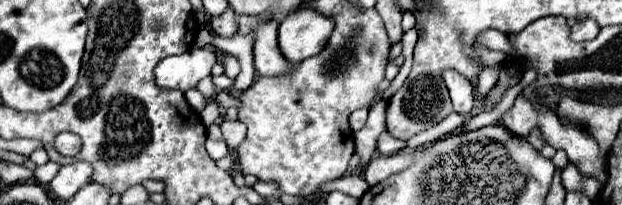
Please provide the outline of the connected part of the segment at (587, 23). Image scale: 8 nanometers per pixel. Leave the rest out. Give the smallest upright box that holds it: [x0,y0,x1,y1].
[572,18,600,42]

